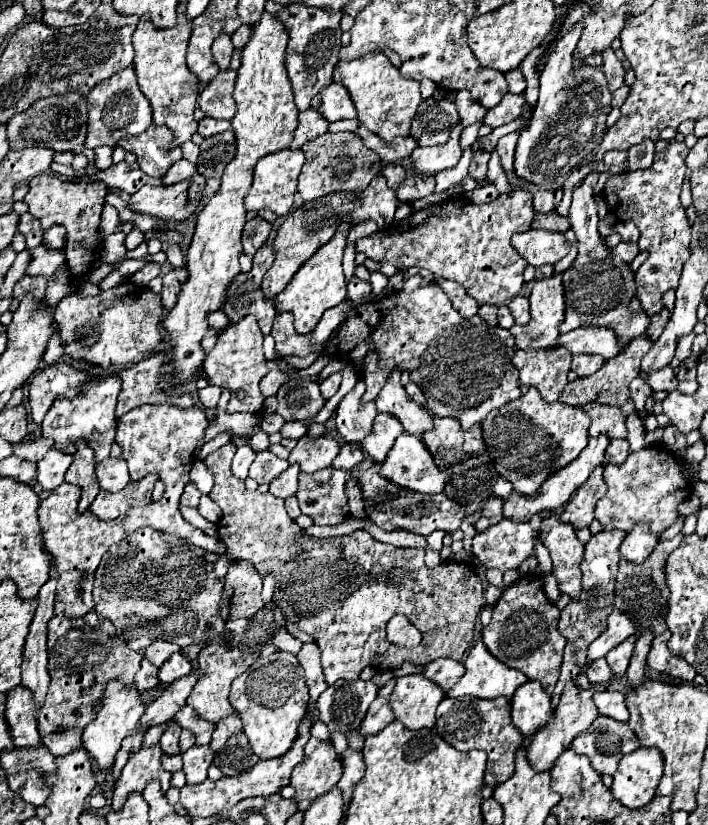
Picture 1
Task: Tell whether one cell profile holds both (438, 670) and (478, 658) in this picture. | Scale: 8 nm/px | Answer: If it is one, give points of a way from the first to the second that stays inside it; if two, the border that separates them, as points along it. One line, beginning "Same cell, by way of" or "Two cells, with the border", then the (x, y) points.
Two cells, with the border (446, 692), (449, 692), (465, 674), (466, 669), (462, 661)

